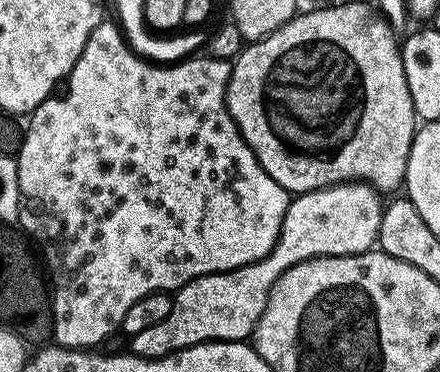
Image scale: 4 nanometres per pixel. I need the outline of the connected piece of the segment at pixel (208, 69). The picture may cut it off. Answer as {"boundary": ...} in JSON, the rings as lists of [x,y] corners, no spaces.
{"boundary":[[[103,20],[88,36],[84,52],[68,75],[70,87],[63,98],[51,96],[29,115],[22,147],[16,150],[18,160],[18,187],[22,207],[18,210],[19,227],[23,226],[38,241],[42,258],[46,261],[50,310],[54,314],[53,341],[67,350],[89,351],[98,348],[113,330],[122,325],[128,308],[136,300],[144,300],[149,294],[176,292],[184,284],[209,274],[223,274],[241,266],[258,262],[274,247],[282,220],[290,207],[292,197],[256,160],[252,148],[242,138],[242,133],[226,111],[226,85],[230,79],[231,63],[225,58],[190,56],[173,64],[155,64],[139,56],[128,45],[123,31],[113,21]]]}

